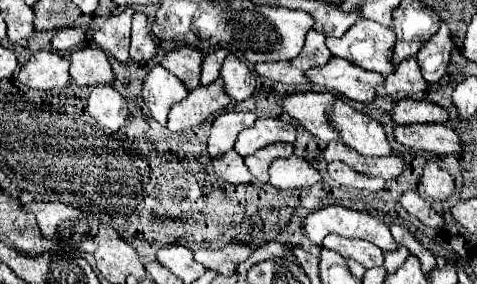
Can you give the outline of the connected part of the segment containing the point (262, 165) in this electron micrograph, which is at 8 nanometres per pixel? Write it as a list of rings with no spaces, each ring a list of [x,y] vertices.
[[[270,144],[262,150],[258,150],[256,154],[244,158],[250,174],[260,180],[260,182],[268,182],[268,166],[278,160],[278,158],[288,158],[294,154],[294,146],[292,144]]]

